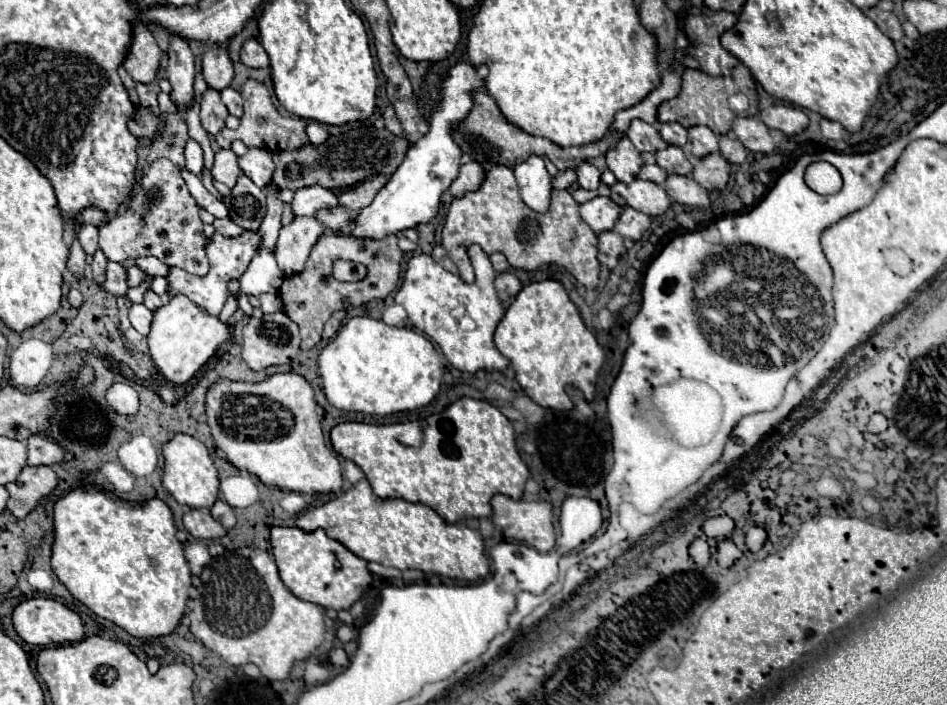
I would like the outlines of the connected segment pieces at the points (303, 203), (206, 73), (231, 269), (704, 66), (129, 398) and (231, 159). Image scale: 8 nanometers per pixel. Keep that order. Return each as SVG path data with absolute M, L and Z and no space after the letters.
M309 186L295 192L293 198L293 212L299 216L313 216L317 208L333 208L339 206L339 198L335 192L323 188L323 186Z
M219 46L217 50L207 50L203 54L203 78L209 88L223 90L233 80L233 62L225 50L225 46Z
M245 230L243 234L239 236L223 236L223 234L213 234L209 244L205 246L205 250L209 250L209 274L205 278L195 278L195 276L189 276L185 270L181 268L169 268L167 272L167 296L173 298L175 294L183 294L187 298L191 298L191 302L195 302L195 306L199 306L201 310L207 310L207 314L211 316L219 316L227 296L229 296L229 288L227 284L231 280L239 280L251 258L255 256L255 250L259 250L259 232L257 230Z
M725 10L713 12L711 16L699 14L687 18L687 38L695 44L689 52L699 62L699 68L703 72L711 76L727 76L739 64L739 60L719 44L721 34L731 30L735 22L737 14Z
M113 384L107 392L107 402L115 412L127 414L127 416L135 414L139 408L137 392L129 384Z
M219 150L215 154L215 162L213 162L213 178L227 184L227 186L235 186L237 178L241 176L241 170L237 166L237 156L231 150Z

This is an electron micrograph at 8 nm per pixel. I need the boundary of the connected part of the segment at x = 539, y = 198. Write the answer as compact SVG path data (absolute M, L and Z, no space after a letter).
M531 154L531 158L527 158L527 162L519 162L513 172L523 202L535 212L545 212L549 208L549 196L553 186L543 158L535 158L535 154Z

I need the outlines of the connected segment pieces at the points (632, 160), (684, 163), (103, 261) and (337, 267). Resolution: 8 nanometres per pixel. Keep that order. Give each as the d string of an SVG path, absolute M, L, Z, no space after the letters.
M623 136L607 152L605 158L607 158L607 168L615 174L615 178L619 182L625 182L625 184L631 182L637 176L637 172L639 172L639 168L643 164L641 154L635 150L635 146L631 144L631 140L627 136Z
M667 146L665 150L655 152L657 156L657 164L667 170L669 174L681 174L681 176L691 176L691 162L687 160L687 156L683 154L683 150L679 146Z
M97 250L95 256L93 256L93 262L91 262L91 268L93 268L93 276L95 276L95 282L103 282L105 280L105 266L107 266L107 256L103 254L103 250Z
M337 260L333 264L333 276L337 280L345 280L345 282L357 282L363 280L367 276L367 266L359 264L359 262L349 262L349 260Z

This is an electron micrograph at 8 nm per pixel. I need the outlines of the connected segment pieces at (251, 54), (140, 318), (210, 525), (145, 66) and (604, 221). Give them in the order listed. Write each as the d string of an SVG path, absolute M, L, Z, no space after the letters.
M249 38L241 48L241 62L251 68L267 68L269 56L257 38Z
M133 304L129 308L129 320L131 320L131 326L139 334L145 336L149 332L149 326L151 326L151 320L153 320L153 312L145 304Z
M193 508L183 516L183 524L187 528L187 532L195 538L201 540L213 540L213 538L223 538L227 534L227 530L221 526L221 522L217 522L215 518L211 518L211 512L207 508Z
M143 22L133 24L133 36L131 36L131 46L127 48L123 68L129 72L129 76L135 82L149 84L159 68L161 60L161 50L149 32L149 28Z
M597 196L597 198L581 204L579 214L591 226L591 230L595 234L599 234L599 232L605 232L605 230L613 230L615 222L619 220L621 208L611 198Z

